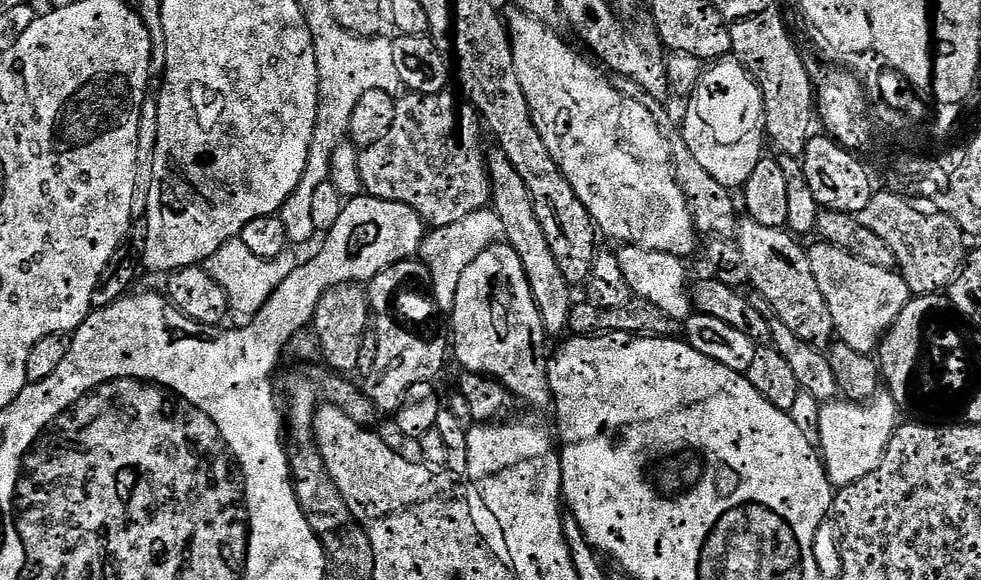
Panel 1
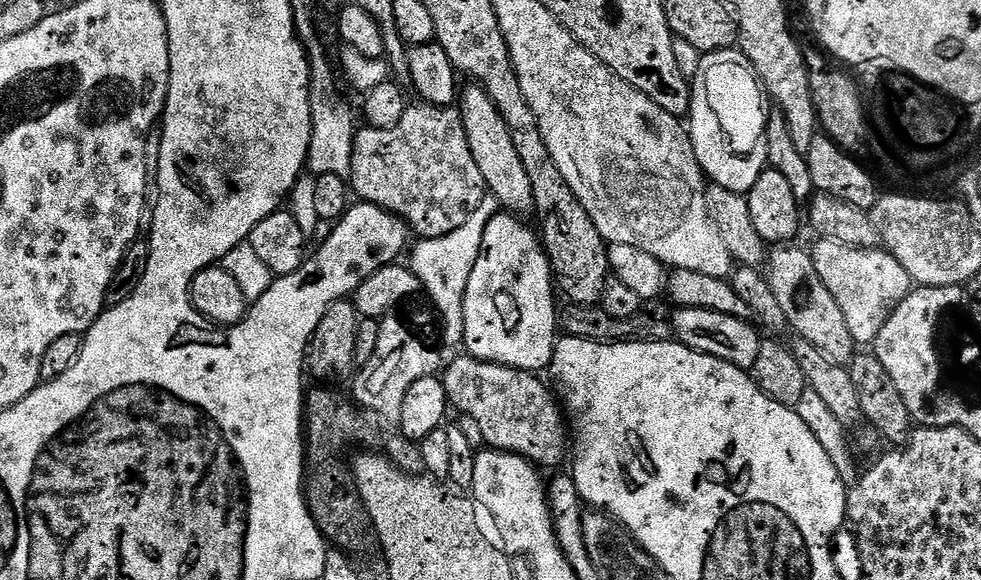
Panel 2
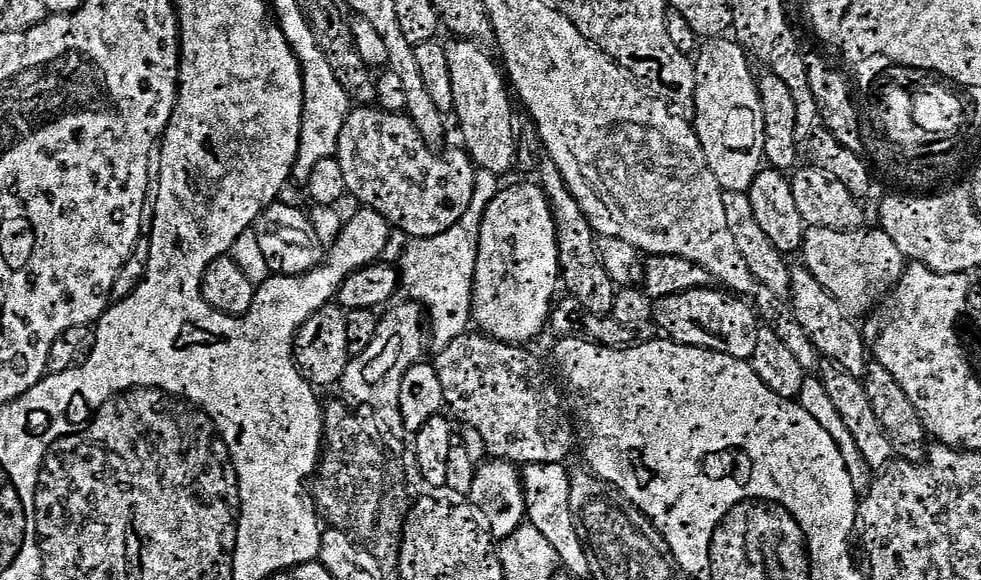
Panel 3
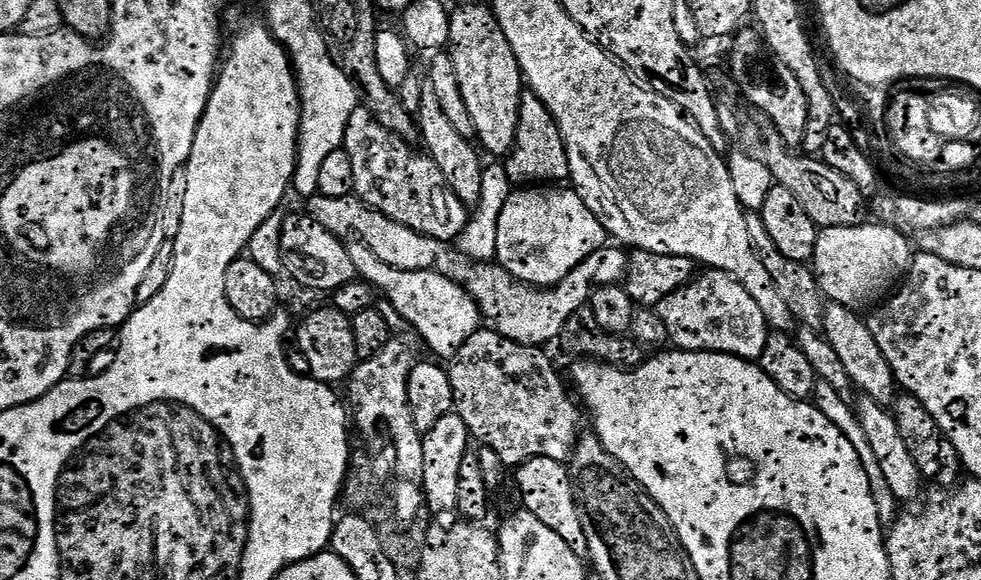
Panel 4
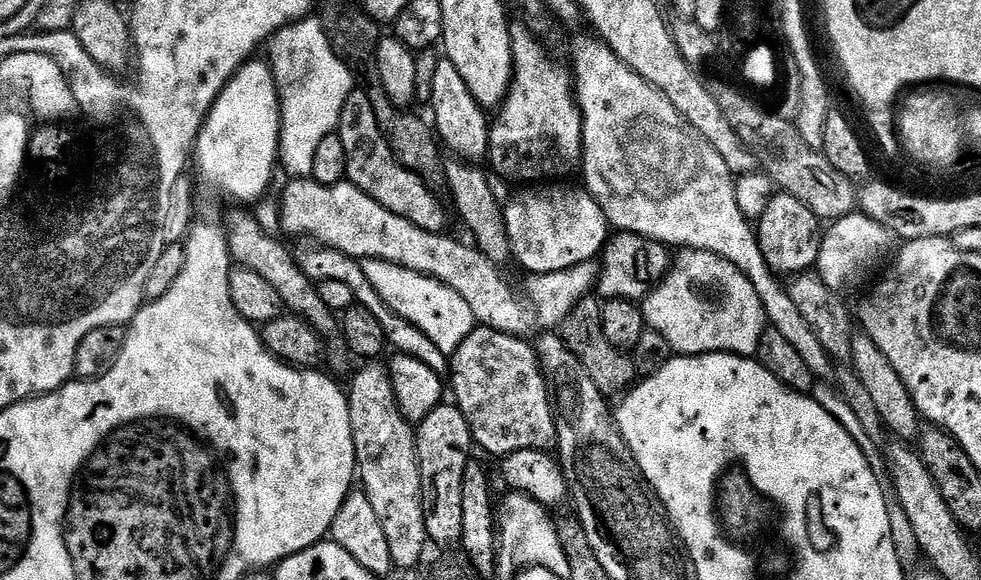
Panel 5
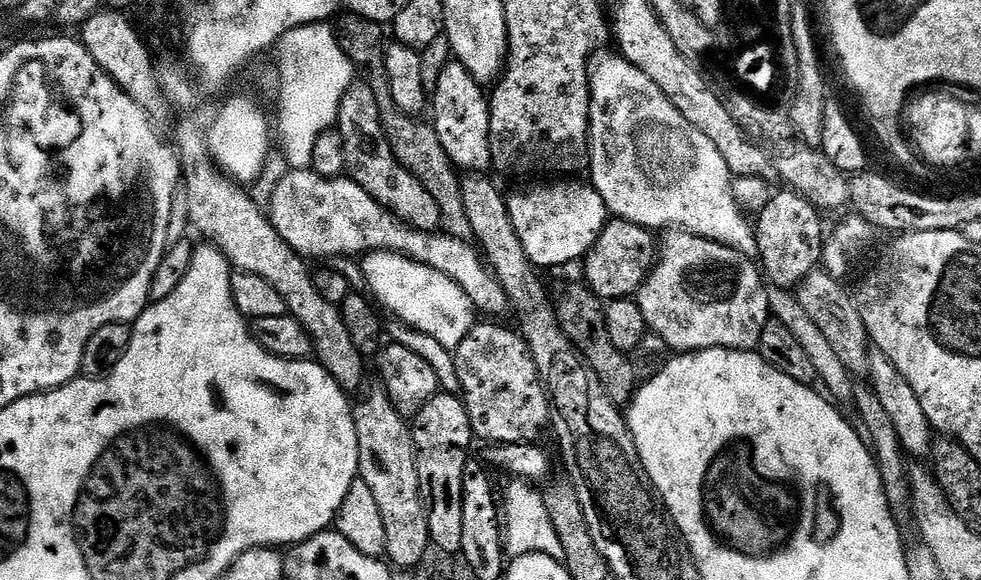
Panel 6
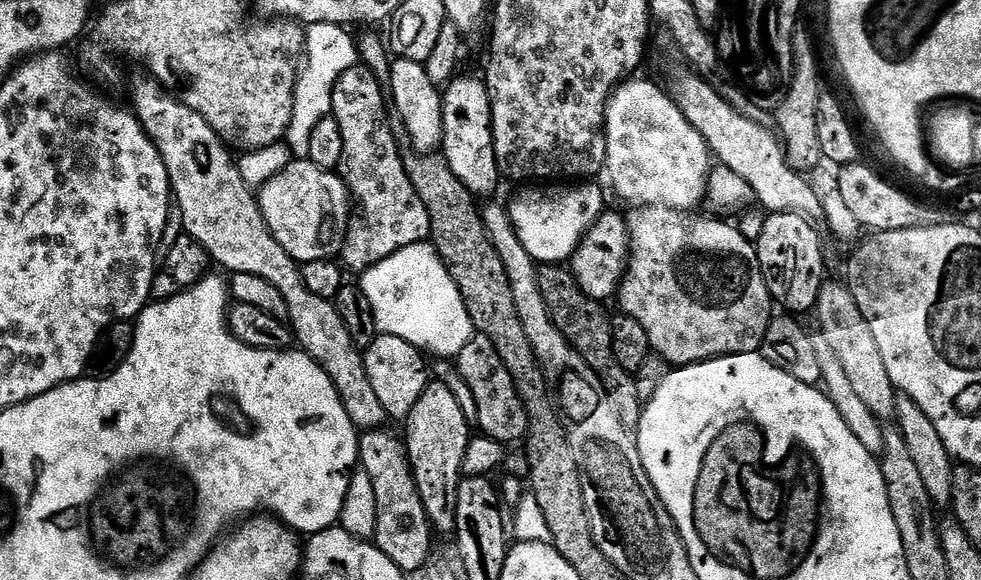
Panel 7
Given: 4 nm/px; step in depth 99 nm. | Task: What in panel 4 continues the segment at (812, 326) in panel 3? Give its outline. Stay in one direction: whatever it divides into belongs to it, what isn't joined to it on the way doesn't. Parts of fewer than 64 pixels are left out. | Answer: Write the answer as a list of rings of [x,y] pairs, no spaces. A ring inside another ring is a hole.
[[[829,303],[824,309],[822,335],[830,342],[830,346],[834,346],[857,393],[874,398],[874,402],[885,406],[895,401],[898,395],[896,375],[892,372],[890,362],[886,362],[886,354],[878,350],[878,342],[874,342],[874,334],[868,329],[865,317],[859,311]]]

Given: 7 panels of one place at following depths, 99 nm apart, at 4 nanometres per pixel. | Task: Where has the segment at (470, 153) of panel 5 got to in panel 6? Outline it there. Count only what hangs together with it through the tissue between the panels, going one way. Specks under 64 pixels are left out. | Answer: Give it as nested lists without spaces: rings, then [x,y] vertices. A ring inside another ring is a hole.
[[[450,62],[442,71],[440,77],[436,79],[434,91],[430,96],[430,112],[436,115],[434,127],[438,134],[438,142],[442,142],[442,150],[452,159],[453,165],[457,169],[468,174],[484,174],[492,168],[492,155],[490,154],[490,144],[488,134],[490,132],[490,100],[485,89],[459,62]]]

